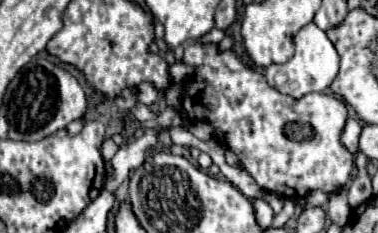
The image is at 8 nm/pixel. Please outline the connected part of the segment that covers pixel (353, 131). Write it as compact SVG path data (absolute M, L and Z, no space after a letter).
M347 118L347 124L343 128L343 134L341 134L341 142L343 146L351 152L351 154L357 154L357 140L359 140L359 132L361 132L361 124L353 118Z

